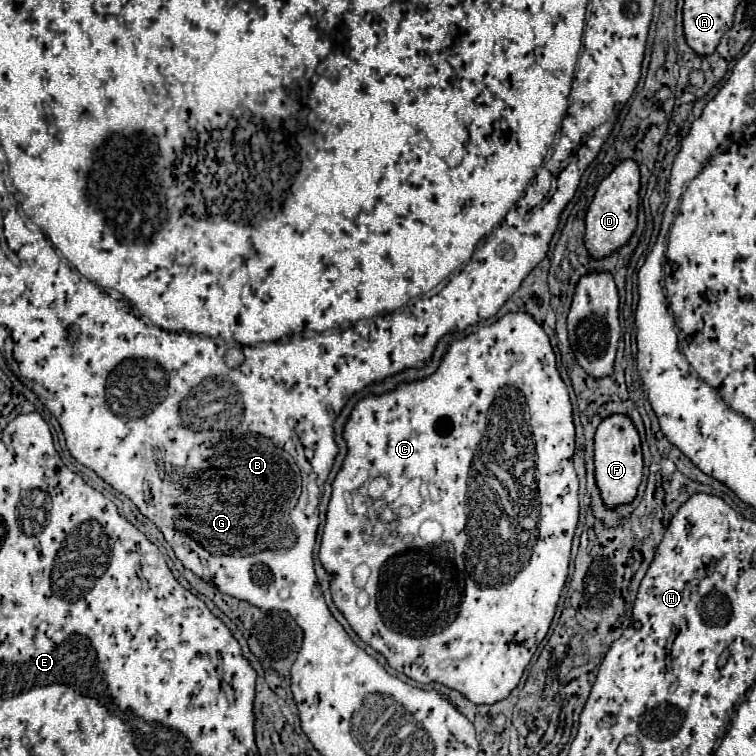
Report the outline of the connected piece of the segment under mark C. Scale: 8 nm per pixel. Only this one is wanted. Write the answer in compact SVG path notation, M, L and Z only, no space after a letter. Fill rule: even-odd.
M528 313L504 315L496 323L478 329L476 333L468 335L466 339L450 343L446 357L442 359L438 371L432 377L414 381L414 383L402 383L396 391L382 395L382 397L376 397L376 395L364 397L354 407L354 411L344 427L344 439L348 443L348 455L346 455L346 461L332 485L332 499L328 505L326 527L324 527L322 545L320 545L320 561L326 567L326 571L332 575L330 589L332 589L332 599L334 599L336 607L344 613L346 621L350 623L350 627L358 633L358 637L362 641L366 641L370 647L374 647L378 653L382 653L396 671L408 675L410 679L414 679L418 683L442 683L446 687L460 691L464 697L468 697L476 705L480 705L480 703L492 705L496 701L502 701L520 683L520 677L534 655L528 649L516 647L514 641L524 641L528 637L536 637L536 641L540 643L550 629L562 587L566 585L570 547L572 547L572 537L574 537L574 531L578 525L578 477L572 467L572 455L574 455L572 405L570 405L568 389L556 369L556 355L550 347L548 335ZM414 477L420 479L418 493L420 493L422 503L418 507L398 505L396 501L400 497L400 489ZM406 537L410 537L412 541L404 543ZM424 541L430 545L434 545L438 541L452 543L450 551L454 551L454 557L448 551L448 557L446 557L448 567L442 567L440 575L434 575L434 577L410 575L410 579L408 577L394 579L396 571L402 571L408 567L408 559L404 559L406 549L410 549L410 547L420 549L420 547L424 547ZM360 587L364 587L366 593L358 596Z

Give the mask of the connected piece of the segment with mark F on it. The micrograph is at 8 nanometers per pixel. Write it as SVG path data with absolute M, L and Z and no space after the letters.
M612 415L608 417L608 421L602 421L598 425L594 437L594 465L596 465L596 485L608 509L634 501L638 485L642 481L642 447L638 431L632 425L632 421L628 421L628 417Z

